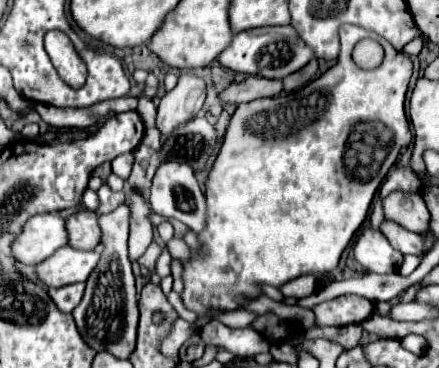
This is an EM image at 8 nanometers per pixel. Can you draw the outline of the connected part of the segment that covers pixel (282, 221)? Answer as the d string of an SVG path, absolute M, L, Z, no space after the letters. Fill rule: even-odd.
M351 24L341 26L339 40L341 40L341 52L337 56L335 66L331 66L319 78L311 80L309 84L305 84L303 88L299 88L295 92L281 92L279 96L261 98L261 100L253 100L249 104L241 104L235 110L233 118L231 118L231 124L229 124L229 128L225 132L225 140L221 144L219 156L217 156L217 160L213 164L213 170L211 170L211 174L207 178L207 190L205 190L205 196L207 196L207 228L199 234L201 250L193 250L191 260L183 262L185 290L183 290L181 298L183 298L183 302L185 302L185 306L189 310L193 310L193 312L197 312L201 316L201 320L197 322L199 328L207 322L205 316L211 316L209 308L239 308L245 302L249 302L251 298L261 294L261 290L259 290L261 284L281 286L281 284L285 284L285 282L289 282L289 280L293 280L297 276L303 276L303 274L317 274L317 276L331 274L335 270L335 266L339 264L339 258L341 258L345 246L351 242L353 234L363 224L363 220L365 220L365 216L369 212L371 200L373 200L377 188L381 186L385 174L397 162L397 158L401 154L401 148L409 146L411 140L413 140L413 134L411 134L411 128L409 128L409 122L407 122L407 116L405 116L405 92L407 92L409 78L411 78L411 72L413 72L413 64L411 64L409 56L403 54L403 52L397 52L389 42L385 42L385 38L377 38L377 34L373 34L373 32L365 30L365 28L351 26ZM361 38L381 40L381 46L385 50L385 60L381 62L379 68L363 70L353 62L351 50Z

